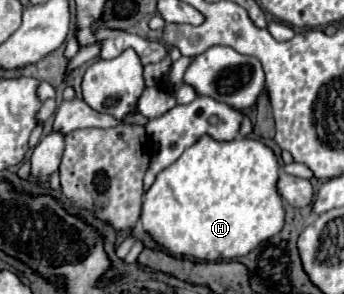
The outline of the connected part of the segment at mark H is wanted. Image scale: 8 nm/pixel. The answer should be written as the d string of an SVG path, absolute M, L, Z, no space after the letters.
M202 136L196 144L186 148L182 156L164 168L154 184L146 190L142 202L142 226L146 234L172 256L186 256L198 260L236 260L246 256L254 246L278 234L284 226L282 198L274 190L278 180L278 160L274 152L260 140L236 138L232 142L218 142Z

